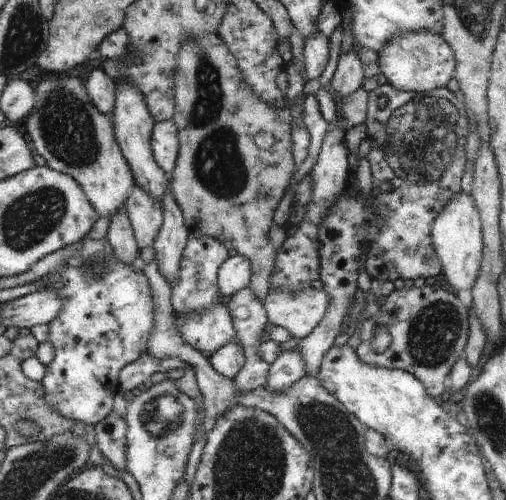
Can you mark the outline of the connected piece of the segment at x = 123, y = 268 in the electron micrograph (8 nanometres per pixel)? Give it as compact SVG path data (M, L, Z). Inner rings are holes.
M84 237L66 265L44 275L48 288L56 291L64 301L62 311L48 323L48 342L54 347L54 359L46 366L42 387L47 391L48 405L60 415L84 424L96 424L111 413L116 393L120 393L118 375L124 365L134 363L144 353L148 354L148 339L154 329L154 301L150 283L145 275L132 265L118 261L107 240Z

